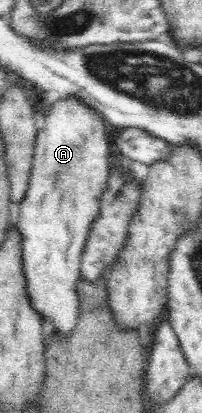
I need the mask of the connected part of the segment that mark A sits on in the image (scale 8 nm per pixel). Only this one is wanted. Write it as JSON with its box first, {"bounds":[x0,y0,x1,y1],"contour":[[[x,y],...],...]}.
{"bounds":[16,96,113,337],"contour":[[[76,96],[57,100],[46,114],[45,125],[36,135],[32,169],[26,197],[19,203],[16,228],[22,234],[22,265],[30,304],[43,320],[50,319],[60,337],[76,328],[80,299],[76,283],[81,276],[82,252],[90,233],[90,226],[98,217],[101,197],[107,188],[113,164],[104,118],[90,104]]]}

